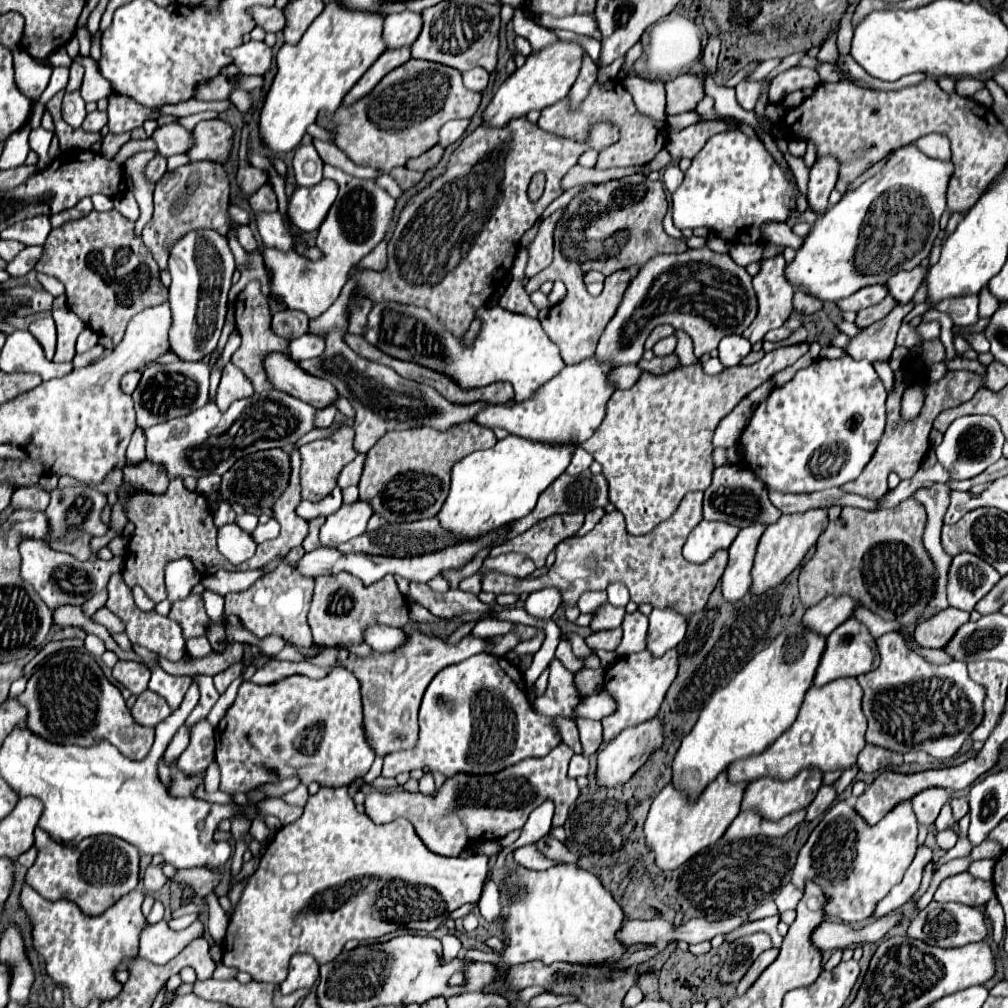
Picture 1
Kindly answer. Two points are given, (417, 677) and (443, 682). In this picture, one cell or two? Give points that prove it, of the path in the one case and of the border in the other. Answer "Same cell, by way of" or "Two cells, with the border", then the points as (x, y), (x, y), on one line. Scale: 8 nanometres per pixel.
Two cells, with the border (418, 733), (419, 708), (425, 690), (433, 681), (433, 678), (447, 666), (458, 664), (466, 659), (481, 657), (482, 653), (487, 653)

